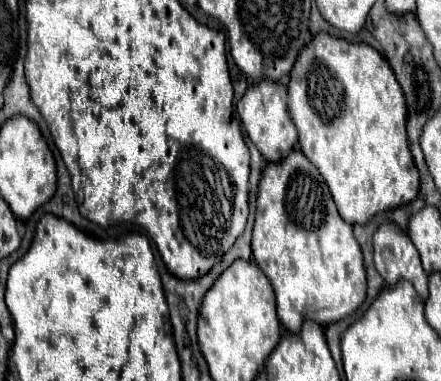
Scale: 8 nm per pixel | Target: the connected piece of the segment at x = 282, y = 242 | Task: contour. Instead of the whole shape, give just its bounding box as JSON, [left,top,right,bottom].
[252,150,366,332]

